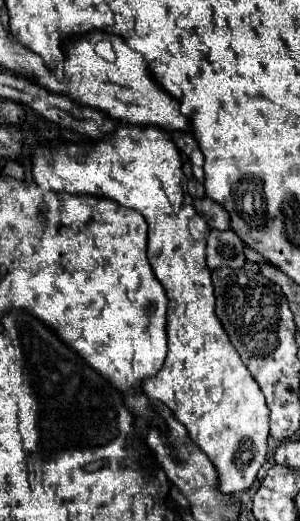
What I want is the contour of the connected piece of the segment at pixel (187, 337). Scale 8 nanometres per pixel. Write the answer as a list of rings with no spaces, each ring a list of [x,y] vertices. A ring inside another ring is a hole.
[[[117,126],[117,132],[113,136],[107,136],[93,146],[77,144],[55,139],[49,146],[36,148],[32,157],[34,181],[45,190],[53,190],[59,194],[87,194],[115,200],[119,206],[131,208],[143,214],[143,218],[147,220],[149,262],[169,298],[169,354],[161,372],[143,382],[143,392],[149,398],[161,400],[187,428],[189,438],[207,454],[207,458],[215,466],[219,474],[219,490],[223,490],[223,494],[241,494],[251,488],[267,456],[269,408],[263,394],[259,392],[257,382],[251,378],[249,370],[241,362],[237,350],[229,342],[221,322],[215,316],[211,272],[205,264],[205,244],[211,228],[205,218],[195,212],[191,203],[185,203],[182,183],[186,178],[181,170],[181,158],[175,142],[171,140],[171,136],[163,136],[163,132],[155,126]]]

